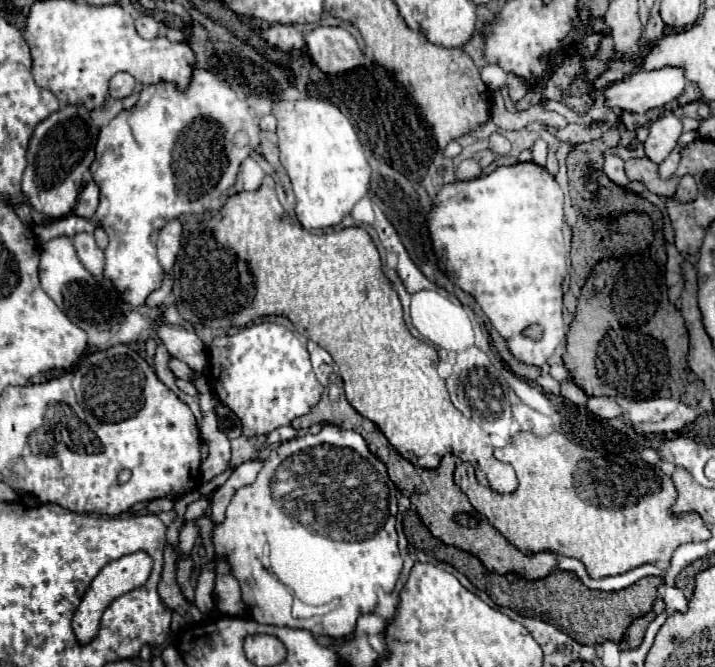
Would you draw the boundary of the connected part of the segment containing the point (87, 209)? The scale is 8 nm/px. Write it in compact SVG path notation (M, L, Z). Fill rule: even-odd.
M91 180L91 182L85 184L83 192L79 194L75 214L85 216L85 218L93 218L95 210L97 210L97 204L99 204L99 186Z

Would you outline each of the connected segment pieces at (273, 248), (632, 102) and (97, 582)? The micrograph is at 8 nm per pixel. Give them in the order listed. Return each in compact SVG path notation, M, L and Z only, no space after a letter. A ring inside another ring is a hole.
M265 176L259 190L229 196L213 218L183 224L181 256L173 268L173 294L177 298L177 310L185 320L209 328L245 326L255 318L275 314L263 322L277 322L291 330L307 352L319 344L331 354L343 378L349 404L363 418L371 420L405 460L421 468L437 468L443 454L455 454L459 450L459 460L473 464L477 480L483 486L499 494L517 490L515 470L493 456L489 434L451 404L445 380L437 374L437 350L413 338L407 330L397 292L385 278L379 252L363 228L353 226L331 234L313 234L291 224L275 196L275 180Z
M661 68L661 70L651 70L651 72L637 72L605 88L605 106L613 112L621 110L621 112L631 112L631 114L645 114L651 108L665 106L667 102L675 100L683 92L685 84L687 82L683 78L681 68Z
M139 550L139 552L127 554L127 556L119 558L119 560L113 560L111 564L107 564L107 566L95 576L95 580L93 580L91 586L87 588L87 592L85 592L81 604L79 604L75 616L72 618L72 628L75 630L79 642L86 644L87 640L91 640L91 638L95 636L95 632L99 630L101 614L103 614L103 610L107 608L107 604L111 604L111 600L115 600L115 598L119 598L119 596L131 592L131 588L139 588L139 586L143 586L143 584L147 582L149 574L151 574L151 566L153 566L151 556L147 556L147 552L141 552L141 550Z

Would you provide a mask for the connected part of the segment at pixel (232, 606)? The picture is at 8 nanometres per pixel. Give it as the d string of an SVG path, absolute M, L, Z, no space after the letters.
M225 556L217 558L215 570L215 606L223 616L245 616L245 604L241 600L241 588L231 572L231 564Z

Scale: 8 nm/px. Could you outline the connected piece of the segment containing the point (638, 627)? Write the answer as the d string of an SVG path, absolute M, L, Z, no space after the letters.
M649 612L649 614L645 614L643 618L637 618L637 620L631 624L631 628L629 628L629 634L627 634L627 640L629 640L631 644L629 644L627 648L639 646L639 640L643 638L643 632L645 632L647 624L649 624L653 618L655 618L655 612Z

